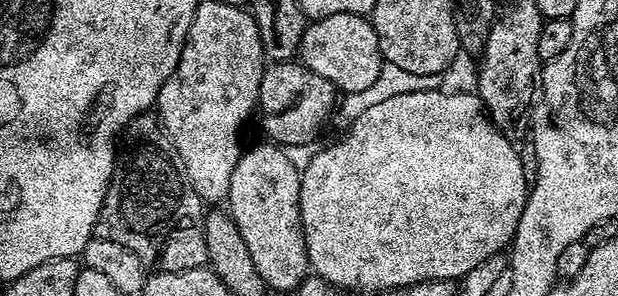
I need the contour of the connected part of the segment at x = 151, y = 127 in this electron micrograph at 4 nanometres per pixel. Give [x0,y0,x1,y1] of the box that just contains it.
[95,114,208,272]

